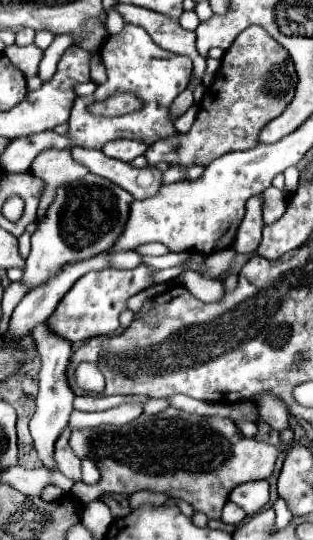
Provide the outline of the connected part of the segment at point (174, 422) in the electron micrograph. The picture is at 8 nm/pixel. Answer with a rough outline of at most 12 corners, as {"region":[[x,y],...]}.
{"region":[[178,408],[74,430],[106,494],[166,492],[220,518],[232,488],[268,478],[280,446]]}

